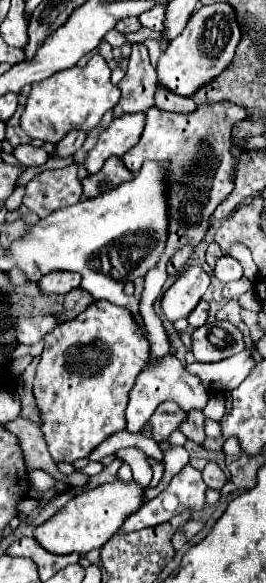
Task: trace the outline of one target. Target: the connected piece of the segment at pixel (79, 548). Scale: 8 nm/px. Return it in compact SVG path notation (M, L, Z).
M114 481L100 485L96 489L88 489L72 497L56 515L38 525L34 529L34 539L40 543L42 549L56 555L70 555L70 553L84 555L92 549L100 549L122 527L126 517L140 509L142 493L144 487L140 487L134 481L130 483Z

